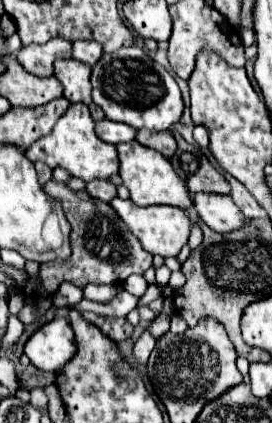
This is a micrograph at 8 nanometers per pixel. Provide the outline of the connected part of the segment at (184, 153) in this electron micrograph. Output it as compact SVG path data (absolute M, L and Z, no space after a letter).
M172 131L172 133L178 141L178 149L172 155L170 163L172 163L174 171L186 181L188 189L192 193L228 195L230 193L228 181L224 179L224 175L220 171L216 171L212 167L208 157L196 145L186 143L180 133L176 133L176 131Z

